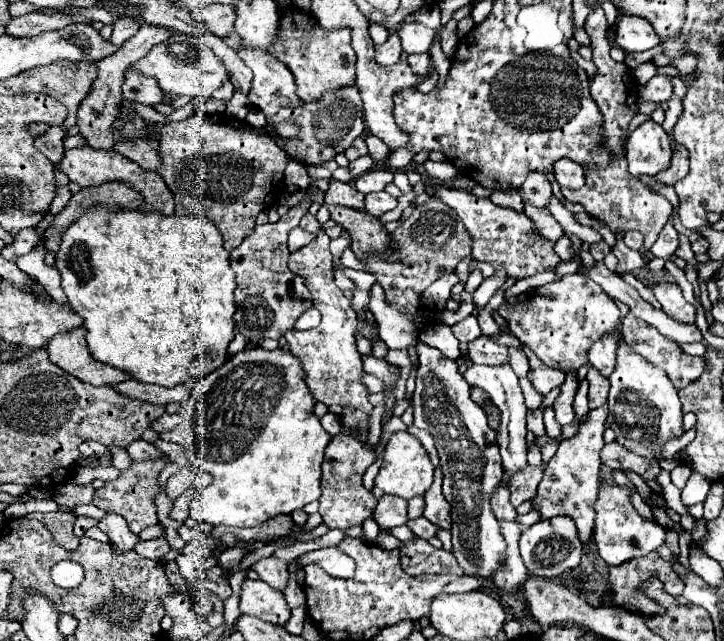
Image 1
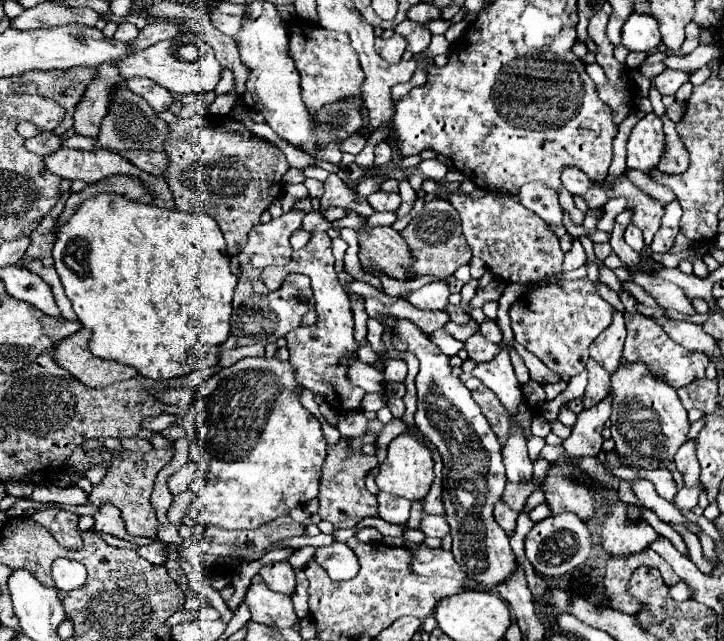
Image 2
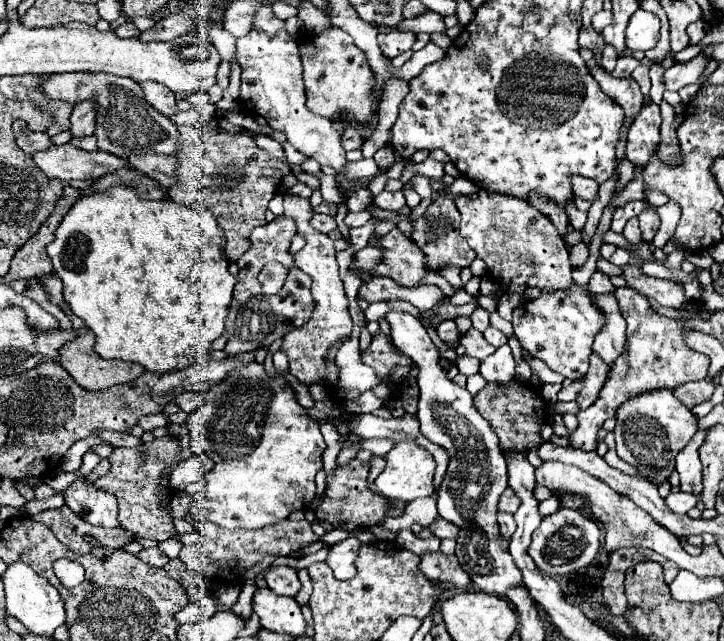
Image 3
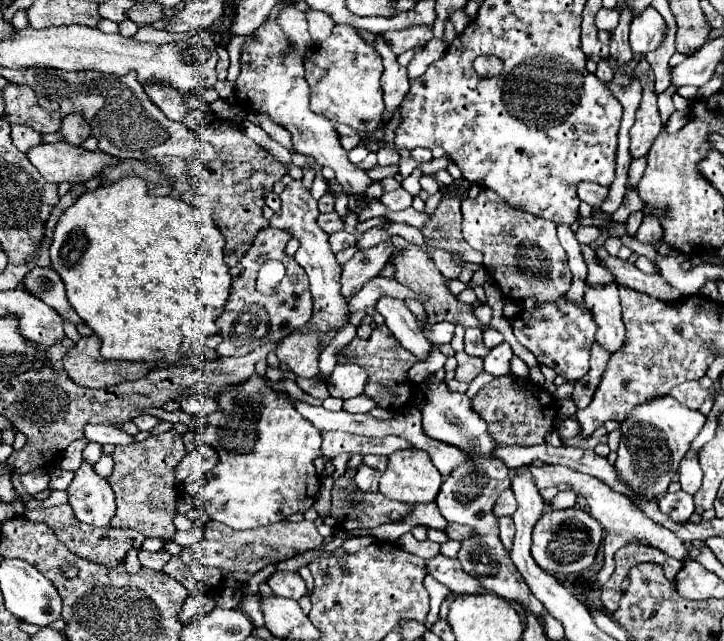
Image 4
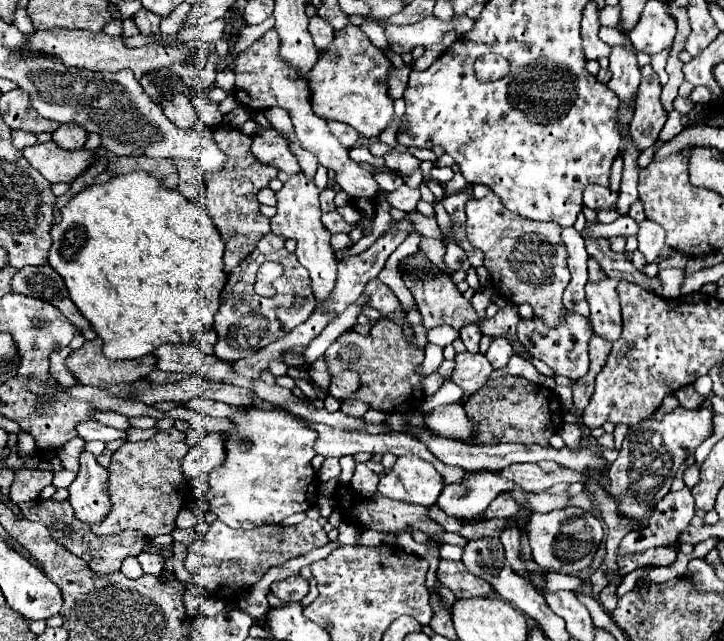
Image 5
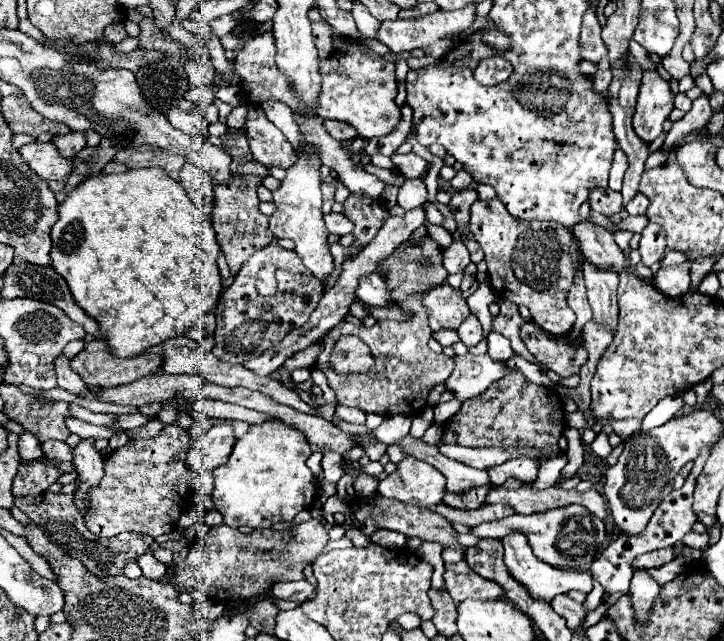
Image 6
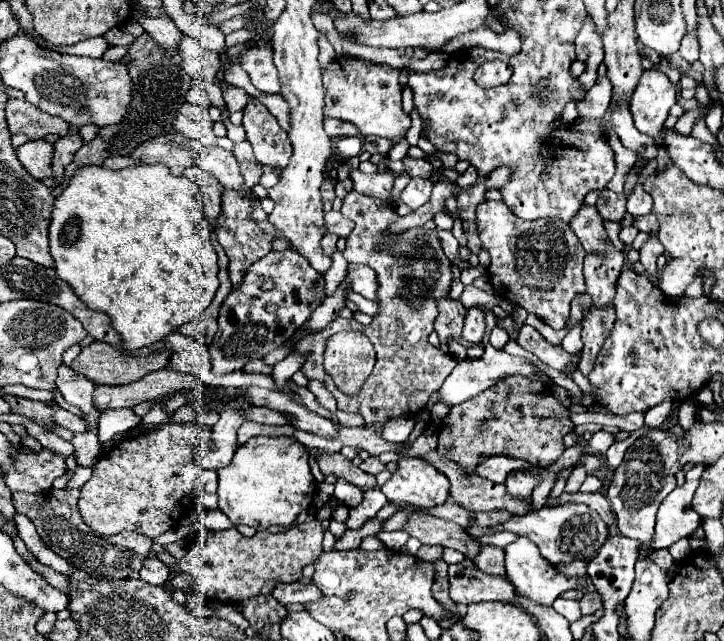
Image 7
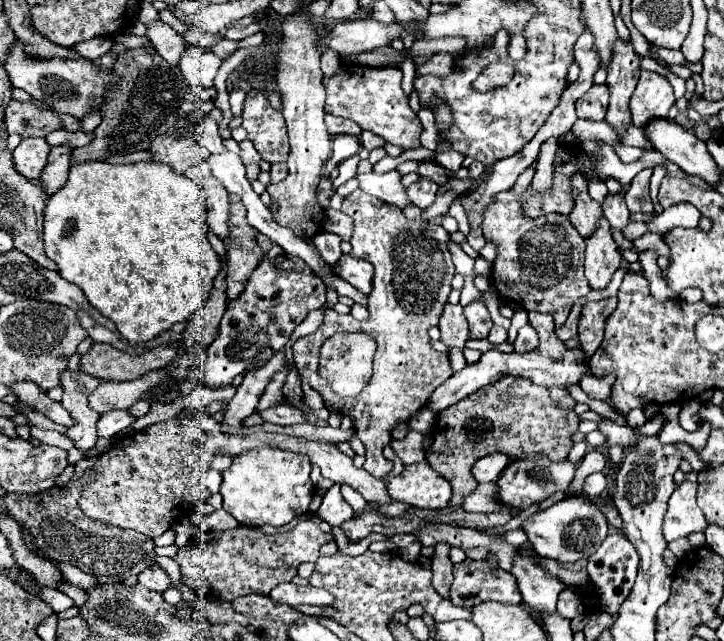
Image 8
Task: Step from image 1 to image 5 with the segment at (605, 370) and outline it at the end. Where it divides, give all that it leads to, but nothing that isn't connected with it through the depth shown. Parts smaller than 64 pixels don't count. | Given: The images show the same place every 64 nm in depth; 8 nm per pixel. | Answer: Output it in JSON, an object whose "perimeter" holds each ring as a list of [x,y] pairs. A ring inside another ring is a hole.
{"perimeter":[[[604,278],[600,282],[586,284],[586,300],[590,304],[590,324],[604,336],[606,340],[614,342],[620,338],[622,318],[620,318],[620,304],[618,304],[618,282],[614,278]]]}

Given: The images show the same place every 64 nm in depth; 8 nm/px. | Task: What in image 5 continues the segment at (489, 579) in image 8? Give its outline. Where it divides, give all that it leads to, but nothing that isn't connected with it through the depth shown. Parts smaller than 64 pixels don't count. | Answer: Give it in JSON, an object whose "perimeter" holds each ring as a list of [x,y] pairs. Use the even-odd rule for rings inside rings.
{"perimeter":[[[440,560],[436,576],[444,586],[448,586],[456,600],[460,598],[474,598],[474,596],[490,596],[494,588],[490,584],[484,584],[478,576],[472,576],[462,562],[450,562],[450,560]]]}

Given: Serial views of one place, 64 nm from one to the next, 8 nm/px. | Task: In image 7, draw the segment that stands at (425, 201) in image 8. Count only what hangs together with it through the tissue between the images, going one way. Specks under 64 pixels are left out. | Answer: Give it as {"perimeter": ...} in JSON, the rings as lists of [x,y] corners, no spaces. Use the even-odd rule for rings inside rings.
{"perimeter":[[[412,178],[410,184],[402,190],[400,200],[406,206],[410,206],[412,210],[416,210],[416,208],[424,206],[430,200],[432,188],[434,188],[434,184],[430,180],[426,180],[426,178]]]}

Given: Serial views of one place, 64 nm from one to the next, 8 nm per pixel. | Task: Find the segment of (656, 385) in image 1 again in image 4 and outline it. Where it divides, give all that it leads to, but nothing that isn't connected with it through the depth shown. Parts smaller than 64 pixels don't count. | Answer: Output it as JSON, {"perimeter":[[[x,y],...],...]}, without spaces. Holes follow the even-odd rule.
{"perimeter":[[[670,394],[662,396],[660,400],[652,400],[652,404],[642,404],[622,424],[622,440],[618,460],[614,464],[618,478],[644,500],[662,498],[668,492],[670,480],[678,472],[682,458],[690,450],[692,440],[700,434],[704,424],[706,416],[702,412],[686,408]]]}

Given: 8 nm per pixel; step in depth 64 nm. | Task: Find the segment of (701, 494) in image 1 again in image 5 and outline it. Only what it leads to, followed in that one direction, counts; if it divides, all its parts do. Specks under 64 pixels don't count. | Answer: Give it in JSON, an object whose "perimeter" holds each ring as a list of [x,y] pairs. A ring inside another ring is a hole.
{"perimeter":[[[684,486],[680,492],[668,492],[660,504],[656,504],[648,524],[644,524],[640,530],[628,532],[620,546],[616,556],[628,556],[636,552],[644,552],[648,548],[658,546],[670,546],[678,540],[680,532],[690,526],[690,520],[694,516],[694,498],[688,486]]]}

